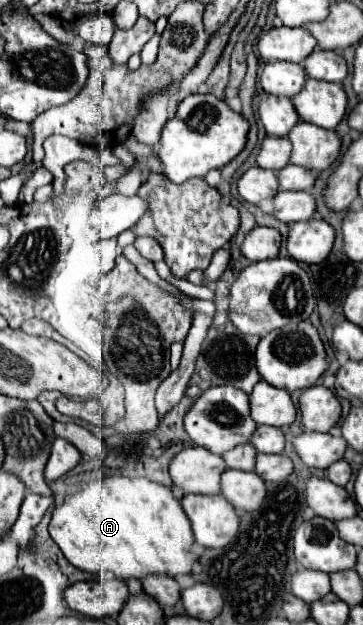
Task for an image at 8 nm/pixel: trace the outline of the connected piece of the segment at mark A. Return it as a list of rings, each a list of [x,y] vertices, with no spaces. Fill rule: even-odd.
[[[112,475],[104,479],[90,479],[80,487],[78,493],[68,495],[62,505],[56,505],[48,531],[64,557],[78,569],[90,573],[112,571],[118,579],[142,579],[148,573],[164,573],[176,577],[178,573],[190,573],[196,555],[192,555],[190,545],[194,543],[190,521],[182,511],[180,501],[174,499],[170,487],[144,477],[124,477]]]

